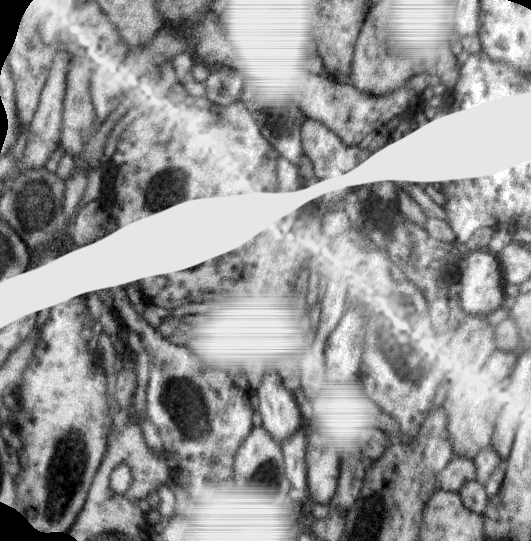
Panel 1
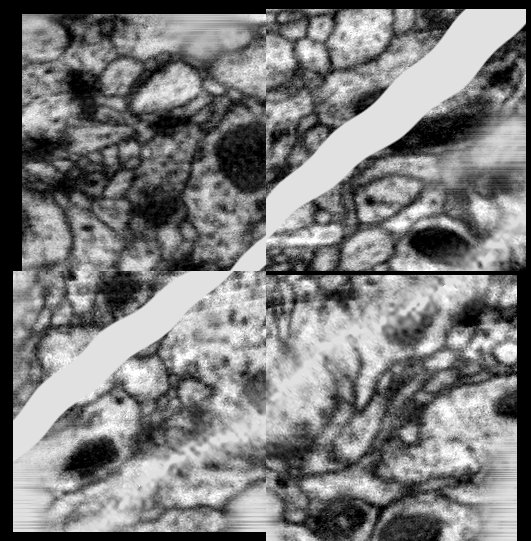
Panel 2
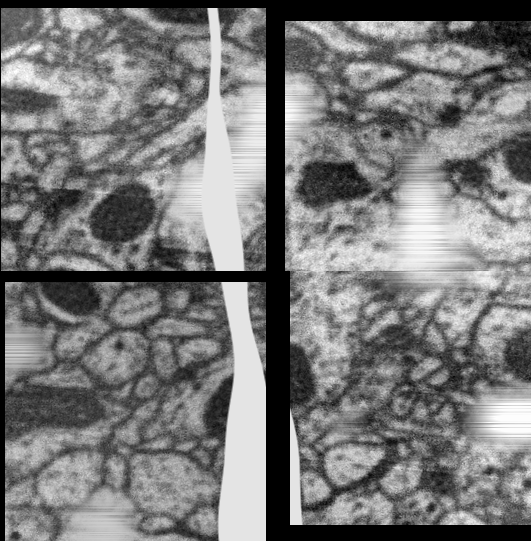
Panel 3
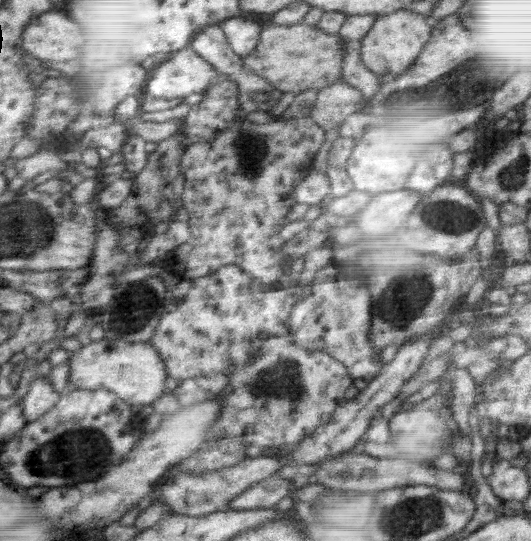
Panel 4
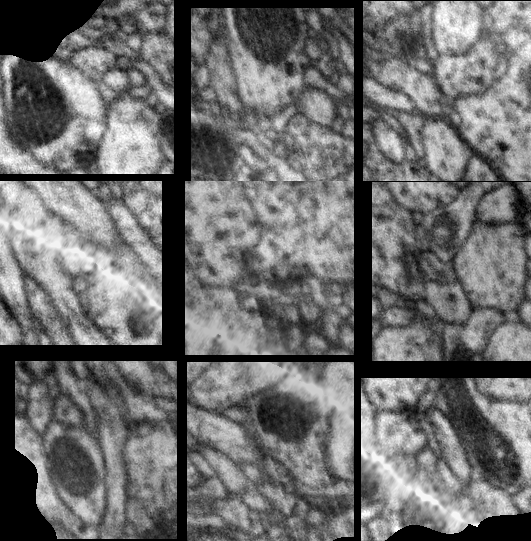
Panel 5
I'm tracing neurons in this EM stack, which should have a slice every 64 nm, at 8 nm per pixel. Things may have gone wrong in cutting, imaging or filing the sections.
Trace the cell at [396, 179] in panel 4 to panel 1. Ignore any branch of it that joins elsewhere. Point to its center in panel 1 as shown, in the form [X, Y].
[322, 472]

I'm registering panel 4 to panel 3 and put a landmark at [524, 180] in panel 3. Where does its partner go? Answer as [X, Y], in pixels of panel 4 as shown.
[89, 429]

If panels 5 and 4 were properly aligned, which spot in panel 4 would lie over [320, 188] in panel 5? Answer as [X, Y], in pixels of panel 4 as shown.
[205, 203]

